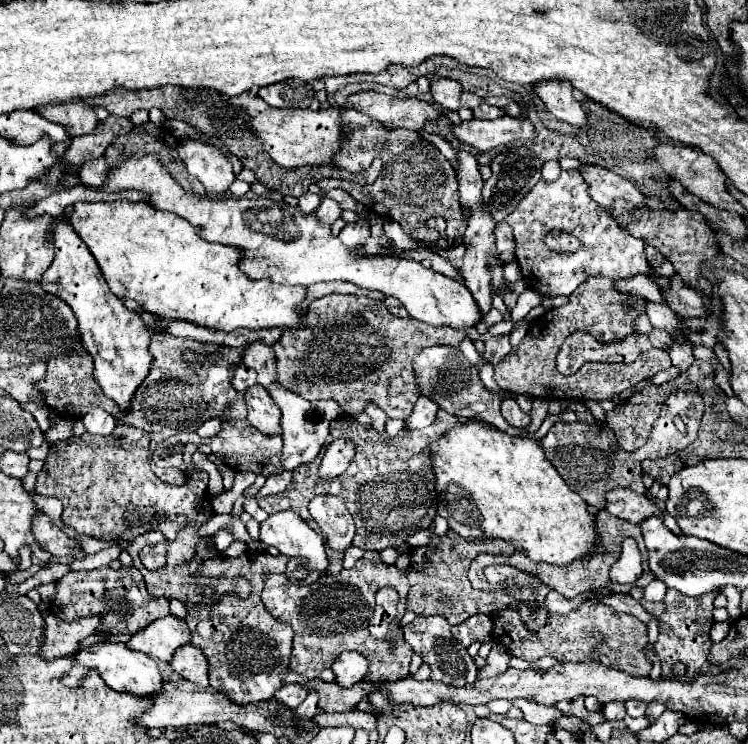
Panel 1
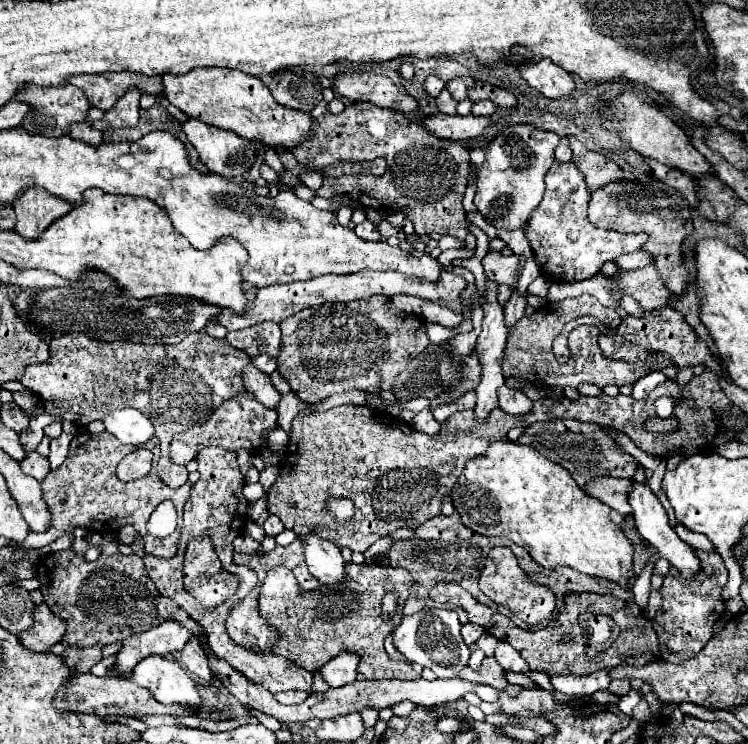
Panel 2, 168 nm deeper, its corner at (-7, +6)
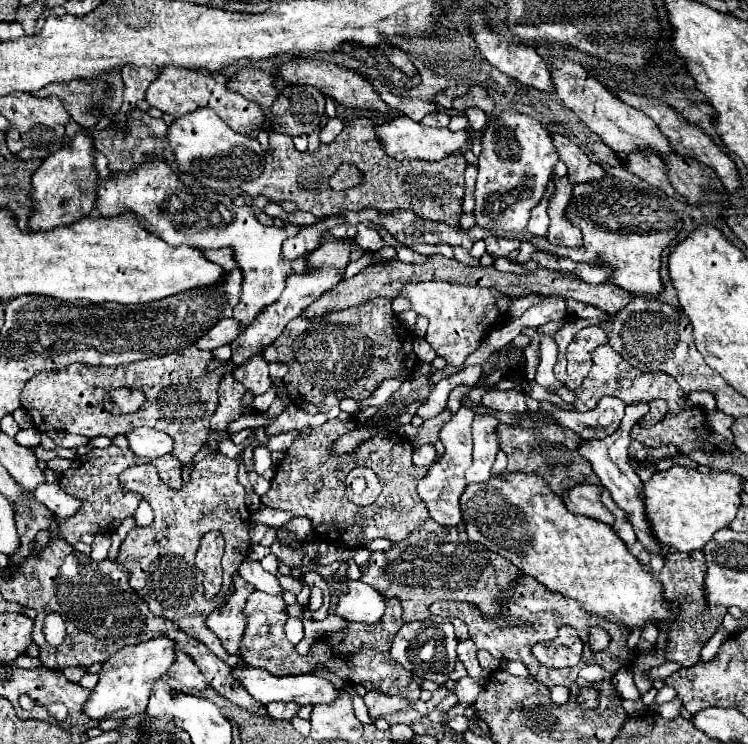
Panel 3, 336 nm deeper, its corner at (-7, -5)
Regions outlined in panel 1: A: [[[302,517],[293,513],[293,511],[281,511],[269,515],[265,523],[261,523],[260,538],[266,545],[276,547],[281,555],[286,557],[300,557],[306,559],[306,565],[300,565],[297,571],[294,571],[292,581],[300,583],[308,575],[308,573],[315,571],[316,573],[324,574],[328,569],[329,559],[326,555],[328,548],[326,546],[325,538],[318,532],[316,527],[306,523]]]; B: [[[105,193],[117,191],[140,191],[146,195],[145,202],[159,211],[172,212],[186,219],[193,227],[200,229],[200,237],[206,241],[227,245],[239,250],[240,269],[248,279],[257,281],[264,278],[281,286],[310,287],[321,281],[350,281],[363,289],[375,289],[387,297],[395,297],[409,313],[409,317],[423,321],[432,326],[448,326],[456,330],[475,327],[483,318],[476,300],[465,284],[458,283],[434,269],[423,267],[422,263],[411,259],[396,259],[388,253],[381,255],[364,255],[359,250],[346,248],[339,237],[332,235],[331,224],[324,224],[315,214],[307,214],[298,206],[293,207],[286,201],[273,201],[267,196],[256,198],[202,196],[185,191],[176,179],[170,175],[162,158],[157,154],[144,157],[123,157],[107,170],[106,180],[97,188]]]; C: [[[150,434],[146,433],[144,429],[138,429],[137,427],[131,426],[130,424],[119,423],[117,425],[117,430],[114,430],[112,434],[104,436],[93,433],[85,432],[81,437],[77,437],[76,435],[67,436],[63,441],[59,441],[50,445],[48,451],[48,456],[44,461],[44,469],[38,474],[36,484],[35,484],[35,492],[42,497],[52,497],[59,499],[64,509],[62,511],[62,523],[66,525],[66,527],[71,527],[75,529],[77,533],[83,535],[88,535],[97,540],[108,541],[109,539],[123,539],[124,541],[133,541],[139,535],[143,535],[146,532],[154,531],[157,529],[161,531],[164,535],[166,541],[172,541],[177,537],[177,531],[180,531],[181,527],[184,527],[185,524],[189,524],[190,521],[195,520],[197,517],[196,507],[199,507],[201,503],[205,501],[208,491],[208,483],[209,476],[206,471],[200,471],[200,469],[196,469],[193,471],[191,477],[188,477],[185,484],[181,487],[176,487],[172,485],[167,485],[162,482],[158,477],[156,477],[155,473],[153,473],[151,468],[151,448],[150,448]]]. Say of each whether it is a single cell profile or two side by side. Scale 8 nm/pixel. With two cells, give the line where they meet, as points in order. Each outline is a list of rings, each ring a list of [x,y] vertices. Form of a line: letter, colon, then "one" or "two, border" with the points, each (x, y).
A: one
B: one
C: one

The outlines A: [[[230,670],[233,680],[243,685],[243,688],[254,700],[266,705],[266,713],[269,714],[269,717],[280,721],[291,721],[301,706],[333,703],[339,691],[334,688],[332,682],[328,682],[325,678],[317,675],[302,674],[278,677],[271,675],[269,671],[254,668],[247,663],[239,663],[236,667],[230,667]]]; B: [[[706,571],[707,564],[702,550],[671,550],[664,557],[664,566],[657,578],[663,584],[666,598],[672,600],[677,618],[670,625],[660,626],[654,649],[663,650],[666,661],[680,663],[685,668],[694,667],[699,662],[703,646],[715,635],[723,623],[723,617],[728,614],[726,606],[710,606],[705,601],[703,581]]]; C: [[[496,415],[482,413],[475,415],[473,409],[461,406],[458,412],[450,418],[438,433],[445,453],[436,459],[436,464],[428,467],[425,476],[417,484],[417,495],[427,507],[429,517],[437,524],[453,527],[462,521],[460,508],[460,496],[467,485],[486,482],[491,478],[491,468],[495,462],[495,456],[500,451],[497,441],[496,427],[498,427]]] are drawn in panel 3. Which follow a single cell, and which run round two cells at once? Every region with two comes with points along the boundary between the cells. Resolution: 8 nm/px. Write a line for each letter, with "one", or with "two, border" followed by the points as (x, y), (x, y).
A: two, border (266, 705), (273, 700), (282, 700), (291, 701), (300, 706)
B: one
C: two, border (475, 415), (471, 424), (471, 463), (464, 471), (464, 479), (467, 484)

